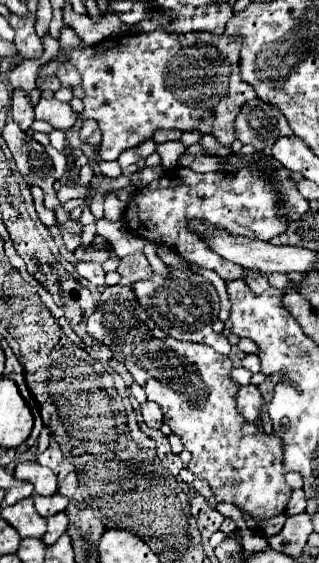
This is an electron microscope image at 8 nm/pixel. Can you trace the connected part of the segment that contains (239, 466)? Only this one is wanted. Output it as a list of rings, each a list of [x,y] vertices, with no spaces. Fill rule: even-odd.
[[[123,285],[103,291],[101,305],[87,321],[87,333],[107,345],[145,389],[147,399],[161,407],[163,423],[181,437],[193,455],[189,471],[209,483],[219,503],[233,503],[253,519],[269,519],[287,509],[291,487],[285,481],[281,437],[265,435],[239,415],[235,405],[239,385],[229,379],[233,365],[227,355],[207,345],[165,337],[149,313],[133,301],[133,291]]]

